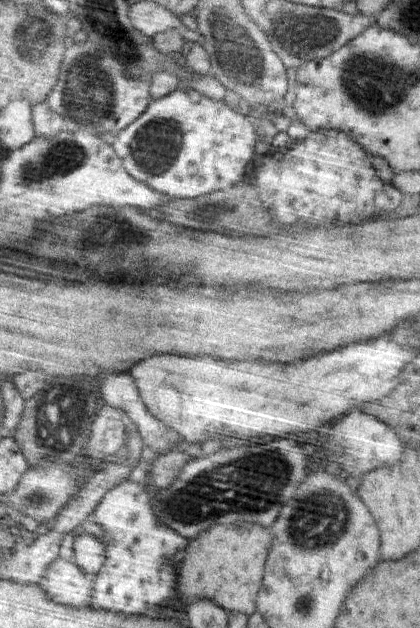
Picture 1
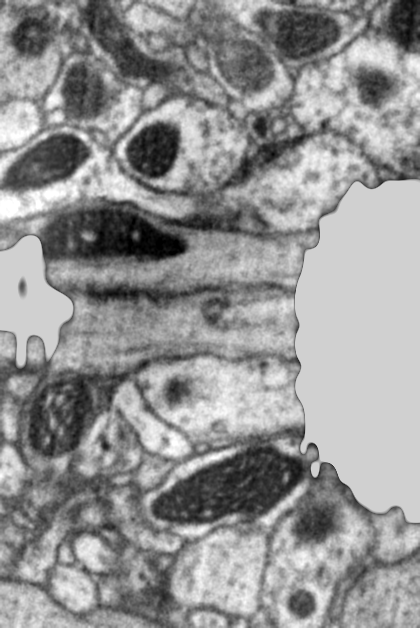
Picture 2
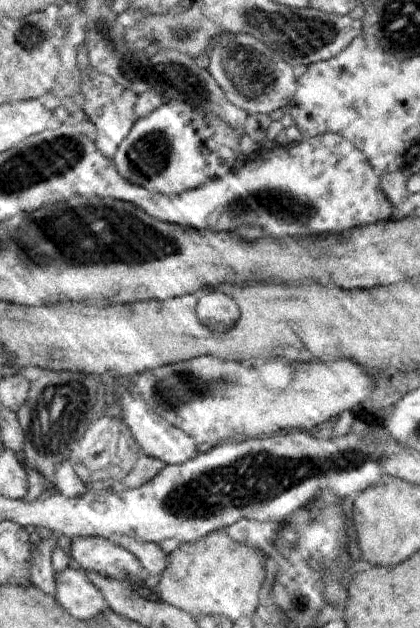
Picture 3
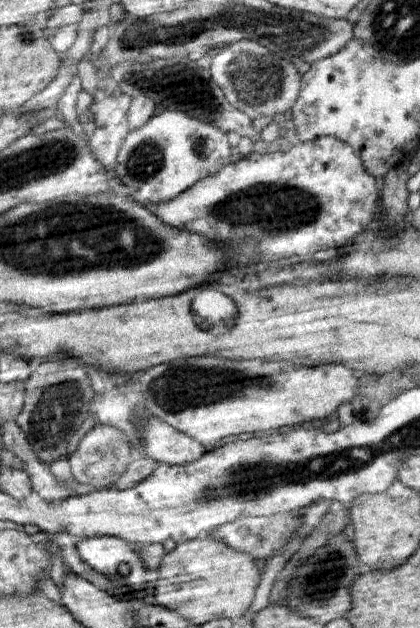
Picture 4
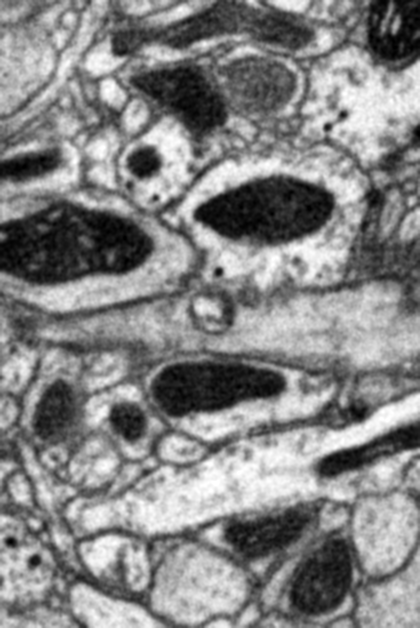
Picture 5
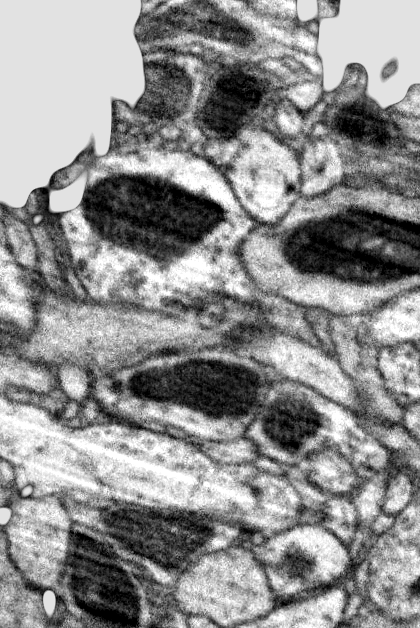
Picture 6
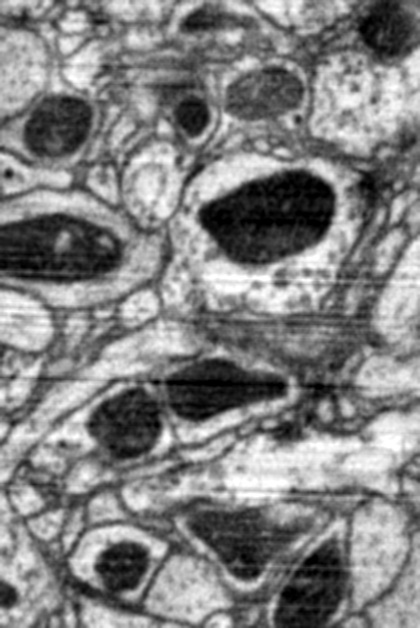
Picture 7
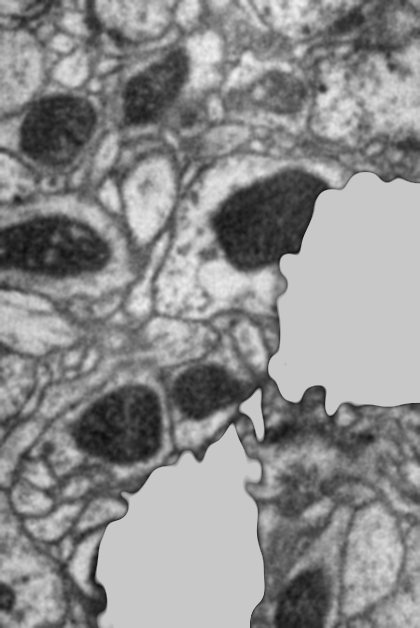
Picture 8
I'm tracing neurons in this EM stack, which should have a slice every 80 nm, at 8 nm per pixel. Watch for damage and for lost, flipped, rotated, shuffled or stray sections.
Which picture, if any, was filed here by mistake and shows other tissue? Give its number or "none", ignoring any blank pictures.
none

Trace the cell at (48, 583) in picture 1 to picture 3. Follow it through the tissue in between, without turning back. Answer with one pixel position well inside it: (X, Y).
(76, 592)

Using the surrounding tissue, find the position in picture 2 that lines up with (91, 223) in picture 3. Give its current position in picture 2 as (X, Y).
(91, 223)

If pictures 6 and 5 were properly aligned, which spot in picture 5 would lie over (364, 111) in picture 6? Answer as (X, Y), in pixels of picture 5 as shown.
(55, 111)

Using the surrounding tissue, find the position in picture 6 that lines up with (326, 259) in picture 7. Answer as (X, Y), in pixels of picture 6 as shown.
(93, 259)

